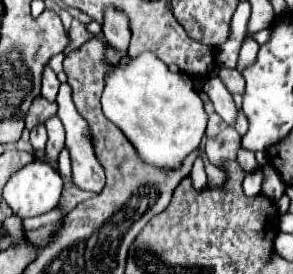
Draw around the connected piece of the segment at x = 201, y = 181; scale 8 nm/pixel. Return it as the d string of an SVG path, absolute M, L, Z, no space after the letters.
M198 156L193 164L192 171L190 173L190 178L193 182L193 187L197 190L202 190L207 188L207 175L204 168L203 159Z

